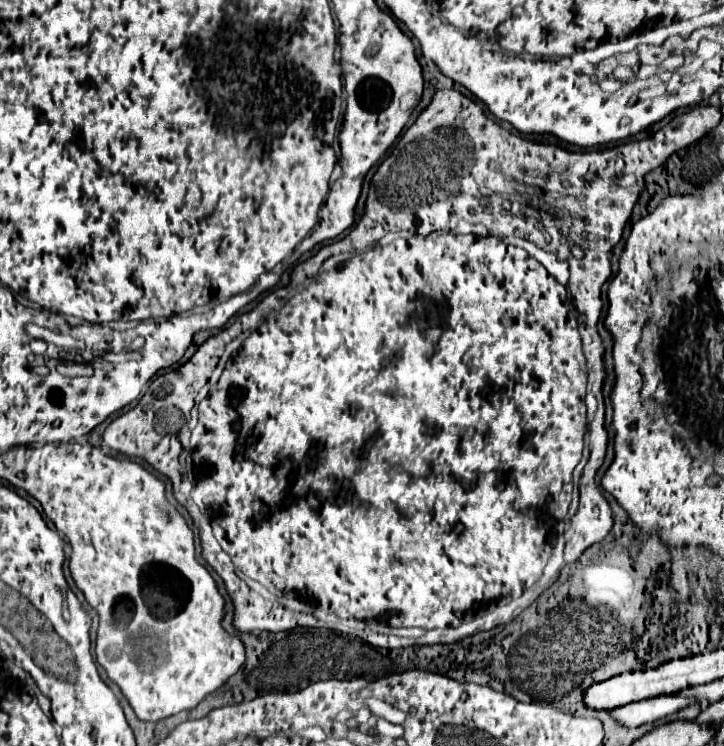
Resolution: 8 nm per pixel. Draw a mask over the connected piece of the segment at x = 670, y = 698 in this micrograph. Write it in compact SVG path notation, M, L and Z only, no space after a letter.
M662 694L656 698L648 698L648 700L640 700L640 702L632 702L632 704L614 708L612 716L616 720L620 720L626 728L634 728L634 726L640 726L646 722L660 720L660 718L674 714L690 704L694 704L694 700L680 698L676 694Z

